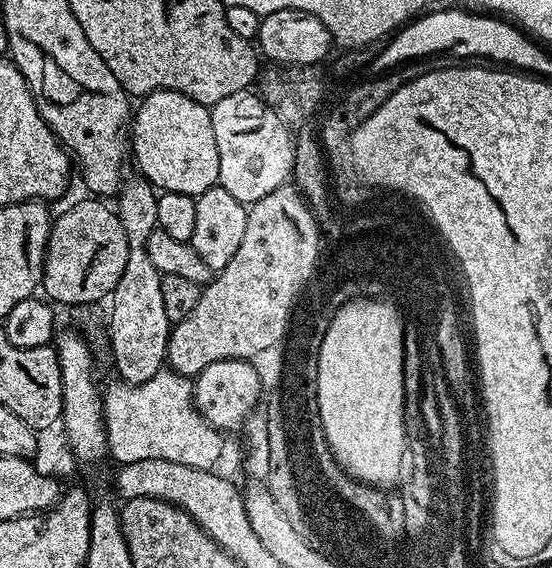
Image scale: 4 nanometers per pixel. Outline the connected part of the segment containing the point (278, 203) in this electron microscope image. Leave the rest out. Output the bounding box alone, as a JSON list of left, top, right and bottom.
[166,185,319,378]

